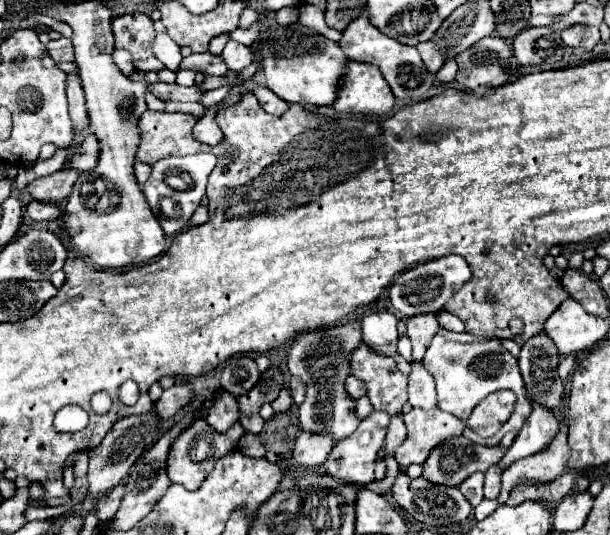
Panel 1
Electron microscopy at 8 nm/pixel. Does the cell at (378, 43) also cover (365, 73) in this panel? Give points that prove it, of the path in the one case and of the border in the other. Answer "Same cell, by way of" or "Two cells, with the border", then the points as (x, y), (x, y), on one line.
Two cells, with the border (348, 59), (374, 64), (376, 67), (379, 67), (383, 78), (385, 78), (386, 83), (398, 101)

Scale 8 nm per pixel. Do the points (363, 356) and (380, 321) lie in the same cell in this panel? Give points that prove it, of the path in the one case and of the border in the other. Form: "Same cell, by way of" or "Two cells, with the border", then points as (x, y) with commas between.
Two cells, with the border (362, 341), (366, 342), (376, 352), (379, 352), (380, 355), (391, 356), (396, 361), (400, 372), (404, 376), (408, 376)

